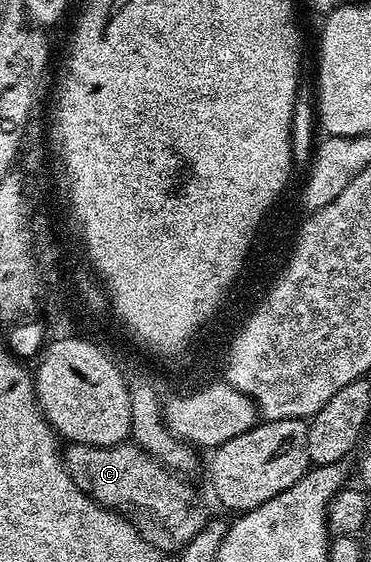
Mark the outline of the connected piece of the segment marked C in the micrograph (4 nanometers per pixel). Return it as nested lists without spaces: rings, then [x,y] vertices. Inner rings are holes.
[[[135,442],[114,446],[69,443],[67,447],[62,452],[65,468],[72,475],[78,490],[85,492],[101,508],[119,510],[124,514],[131,513],[131,508],[137,508],[153,516],[176,546],[187,544],[194,534],[198,534],[198,530],[202,530],[202,526],[208,524],[210,513],[199,490],[188,481],[191,479],[169,472]]]

